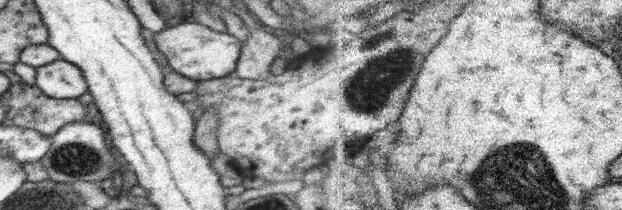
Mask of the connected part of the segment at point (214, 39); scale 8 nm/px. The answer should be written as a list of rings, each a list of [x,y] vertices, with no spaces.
[[[190,22],[156,32],[154,40],[157,47],[168,59],[173,72],[191,78],[197,83],[222,78],[234,71],[242,45],[238,38],[226,31],[197,23],[190,24]]]

